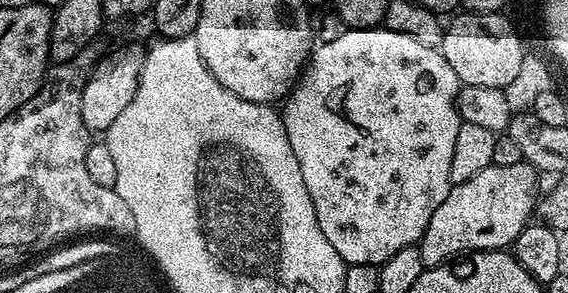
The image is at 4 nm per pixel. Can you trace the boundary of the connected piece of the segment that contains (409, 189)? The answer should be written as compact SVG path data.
M383 26L374 28L349 28L346 34L340 35L335 42L317 43L304 66L300 79L292 86L282 104L282 115L286 126L286 138L290 138L290 146L294 150L294 158L298 158L298 167L302 169L302 182L306 182L306 191L310 194L310 202L314 202L314 214L318 214L318 226L322 226L322 234L326 234L326 242L338 250L349 264L386 263L398 250L406 250L411 244L419 245L426 234L426 226L430 226L430 218L434 218L434 210L446 202L446 194L454 187L450 178L450 161L454 158L454 141L458 138L458 130L462 123L460 111L456 108L456 99L462 85L458 74L450 67L450 62L440 53L439 48L425 46L410 38L410 34L398 34Z

